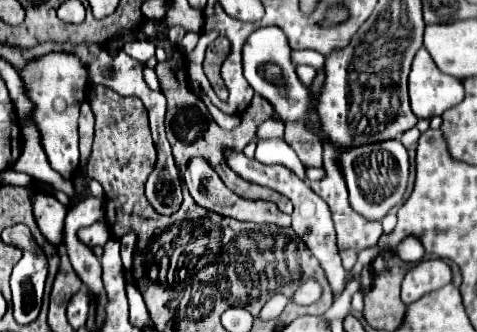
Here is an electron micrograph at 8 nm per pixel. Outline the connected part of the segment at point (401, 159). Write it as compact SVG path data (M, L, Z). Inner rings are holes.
M399 140L365 144L341 154L341 170L345 176L351 208L367 222L381 222L383 216L403 200L409 176L409 154Z

